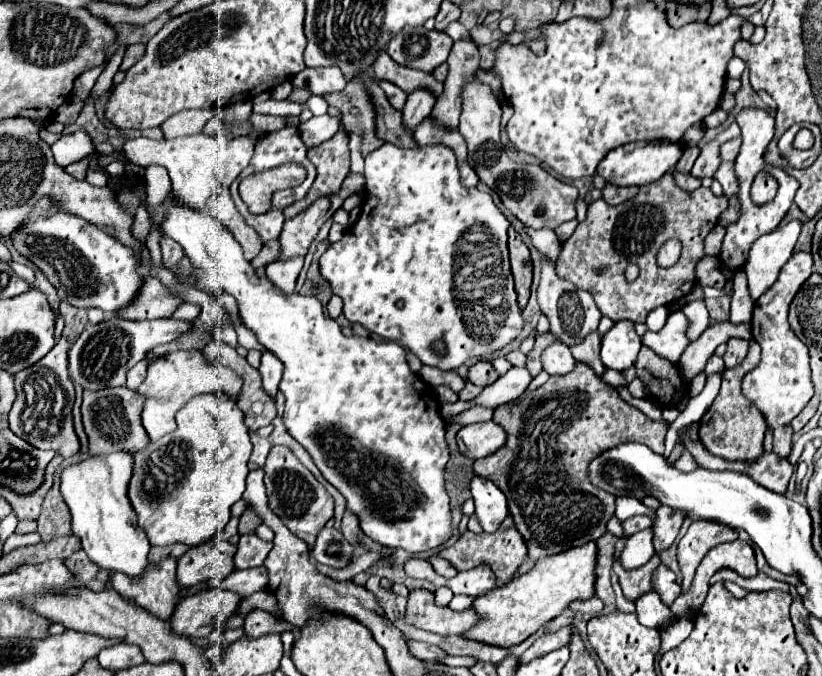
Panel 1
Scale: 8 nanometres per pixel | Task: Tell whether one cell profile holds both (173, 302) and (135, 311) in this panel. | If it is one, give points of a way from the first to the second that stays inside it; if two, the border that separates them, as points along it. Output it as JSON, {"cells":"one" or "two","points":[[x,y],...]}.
{"cells":"one","points":[[143,306]]}

